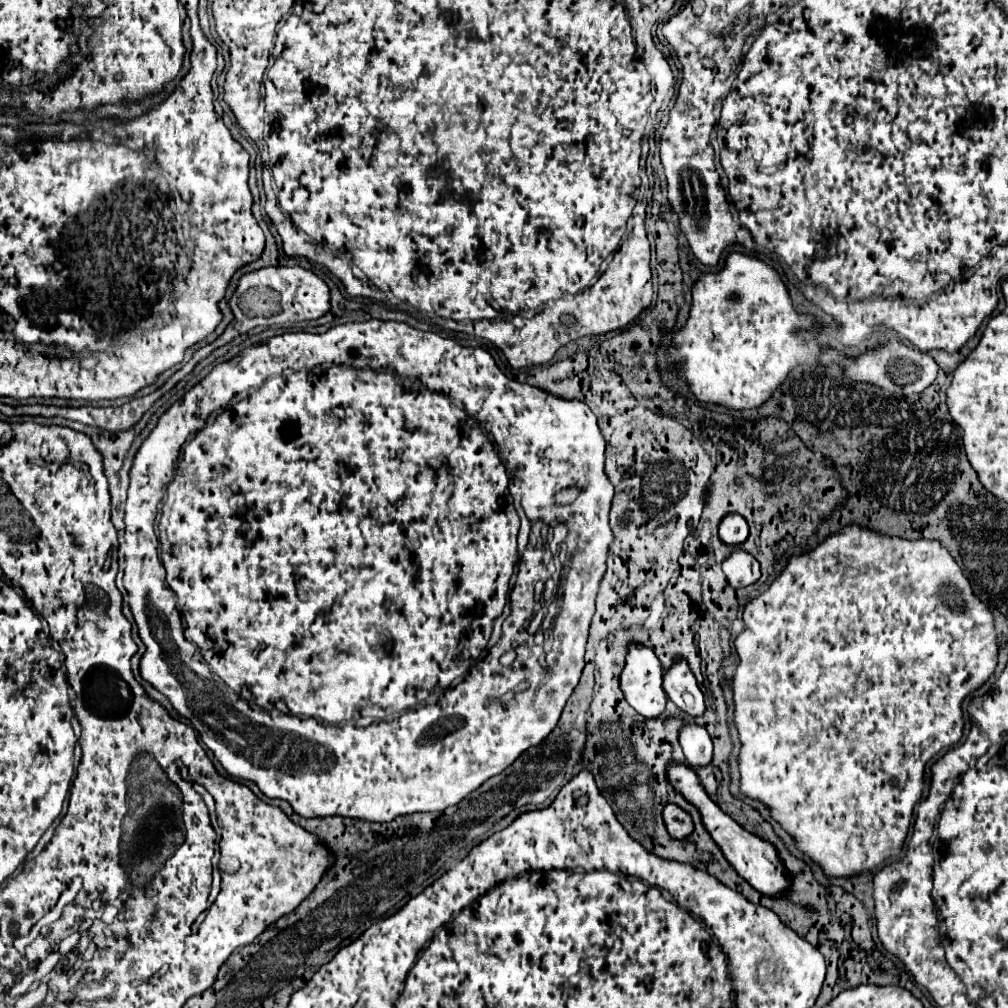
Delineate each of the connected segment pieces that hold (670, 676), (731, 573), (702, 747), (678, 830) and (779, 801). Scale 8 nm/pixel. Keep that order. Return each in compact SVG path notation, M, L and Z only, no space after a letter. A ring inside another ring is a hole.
M678 660L666 674L664 674L664 690L668 698L688 716L704 716L704 694L698 688L694 674L690 672L684 660Z
M742 550L728 556L722 562L722 570L724 570L726 578L728 578L728 584L734 590L752 586L754 582L760 580L760 564L758 564L758 560L752 554L742 552Z
M686 724L684 732L680 732L680 744L686 756L686 762L692 768L704 768L712 762L712 738L704 726Z
M666 804L666 808L664 808L664 824L668 828L668 834L672 838L678 838L678 840L686 838L694 830L692 818L688 816L688 812L684 812L676 804Z
M846 526L840 534L836 536L830 536L828 540L824 540L820 546L816 546L814 550L810 552L804 552L802 556L794 556L790 558L788 566L782 570L780 578L776 578L776 582L764 592L760 594L758 598L754 598L752 602L746 604L746 610L744 610L744 632L736 638L734 642L736 646L736 652L738 652L738 670L734 674L734 722L738 726L738 732L740 732L740 742L742 742L742 748L740 748L740 788L746 796L750 798L756 798L760 802L764 802L770 812L772 812L772 818L776 822L782 824L782 828L786 832L790 832L796 840L796 846L814 862L818 862L824 872L830 876L830 878L840 878L840 876L854 876L854 874L860 874L864 870L874 870L876 866L880 866L882 862L886 862L888 858L896 856L900 850L902 850L902 844L904 844L904 838L908 834L908 828L910 828L910 822L912 822L912 810L916 806L916 802L920 800L922 796L922 790L924 790L924 772L926 772L926 766L928 762L942 750L942 748L948 748L948 746L954 746L960 736L962 736L962 728L964 728L964 718L962 718L962 700L972 694L974 690L982 686L986 680L989 679L990 674L995 671L998 663L998 650L999 646L996 644L996 634L994 634L994 624L992 624L992 616L988 616L988 608L984 608L984 604L974 596L972 592L972 586L970 582L964 578L962 570L958 568L958 564L952 560L952 556L948 554L948 550L940 544L940 542L932 542L932 540L902 540L902 538L886 538L886 536L880 536L872 530L864 530L860 526ZM888 664L892 664L892 716L888 716L888 704L884 704L884 668L888 668Z

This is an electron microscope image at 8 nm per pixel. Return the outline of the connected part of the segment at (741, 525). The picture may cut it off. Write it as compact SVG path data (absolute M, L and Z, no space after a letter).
M726 516L722 522L720 522L720 540L728 546L734 546L734 544L742 544L746 542L748 538L748 524L742 516Z

